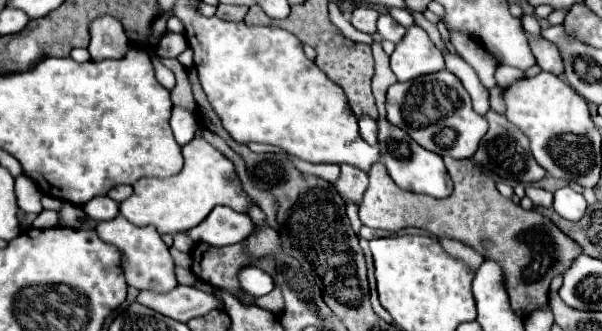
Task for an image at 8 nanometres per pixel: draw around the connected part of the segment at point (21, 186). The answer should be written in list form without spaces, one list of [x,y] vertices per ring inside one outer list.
[[[26,175],[16,177],[16,197],[18,197],[18,207],[24,213],[38,215],[42,211],[42,205],[40,205],[42,193],[36,189],[36,183],[30,177]]]

